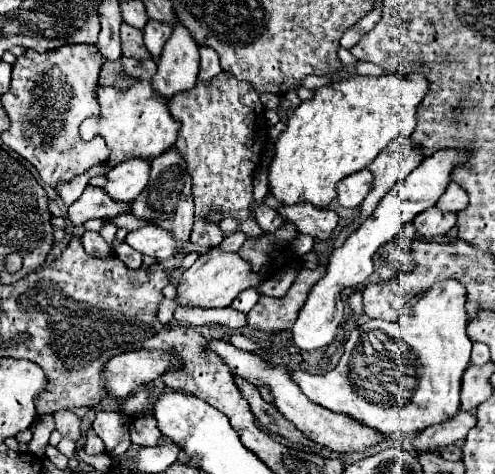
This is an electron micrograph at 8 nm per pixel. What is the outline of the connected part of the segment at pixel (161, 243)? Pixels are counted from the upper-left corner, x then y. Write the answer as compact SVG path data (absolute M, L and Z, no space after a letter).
M145 225L143 229L129 231L125 243L129 243L135 251L157 259L169 259L177 253L177 243L171 237L171 233L155 225Z

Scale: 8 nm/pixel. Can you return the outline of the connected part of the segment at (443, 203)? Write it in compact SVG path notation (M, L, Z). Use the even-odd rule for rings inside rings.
M449 183L445 193L441 195L441 199L437 201L437 209L449 211L449 213L459 213L461 209L465 209L465 205L469 205L467 193L457 183Z

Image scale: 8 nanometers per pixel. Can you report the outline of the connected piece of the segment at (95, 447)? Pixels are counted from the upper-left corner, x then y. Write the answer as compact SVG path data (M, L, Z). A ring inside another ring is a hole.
M91 429L91 431L89 431L89 435L87 435L85 453L87 453L87 455L99 455L99 453L105 453L105 445L103 445L103 441L95 435L95 431L93 431L93 429Z

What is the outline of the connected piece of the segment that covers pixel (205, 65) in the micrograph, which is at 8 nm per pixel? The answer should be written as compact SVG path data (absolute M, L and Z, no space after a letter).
M201 47L201 65L199 65L199 81L209 81L211 77L221 73L221 65L219 65L219 55L209 49L209 47Z

